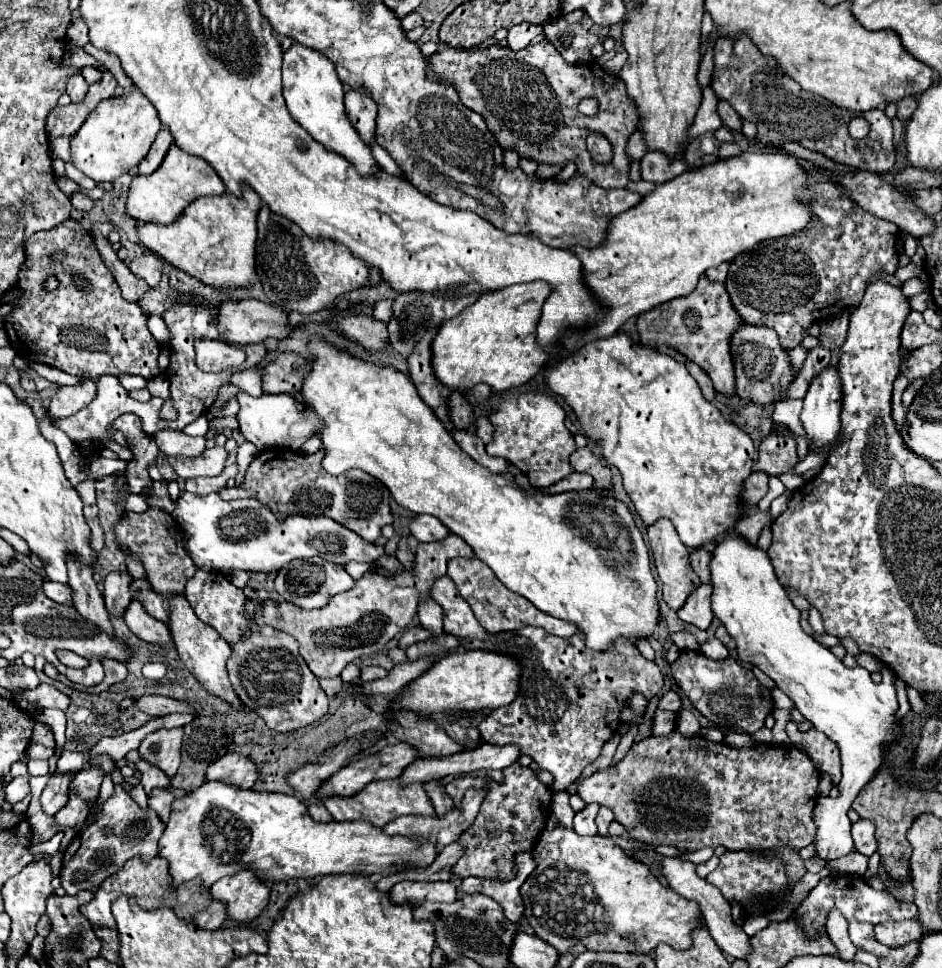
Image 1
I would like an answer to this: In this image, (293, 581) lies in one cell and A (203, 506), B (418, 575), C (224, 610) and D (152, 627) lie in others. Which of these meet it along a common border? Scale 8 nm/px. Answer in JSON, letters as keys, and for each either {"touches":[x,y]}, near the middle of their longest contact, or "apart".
{"A":{"touches":[309,558]},"B":{"touches":[318,607]},"C":"apart","D":"apart"}

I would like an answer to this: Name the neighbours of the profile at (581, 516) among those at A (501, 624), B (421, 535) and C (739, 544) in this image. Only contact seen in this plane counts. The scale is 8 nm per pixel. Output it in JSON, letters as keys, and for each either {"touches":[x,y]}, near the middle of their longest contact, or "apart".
{"A":{"touches":[523,596]},"B":{"touches":[437,519]},"C":"apart"}

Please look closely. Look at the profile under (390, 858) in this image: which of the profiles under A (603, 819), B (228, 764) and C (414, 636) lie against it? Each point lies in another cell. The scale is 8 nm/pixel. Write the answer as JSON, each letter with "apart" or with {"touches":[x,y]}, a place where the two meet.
{"A":"apart","B":{"touches":[229,783]},"C":"apart"}

